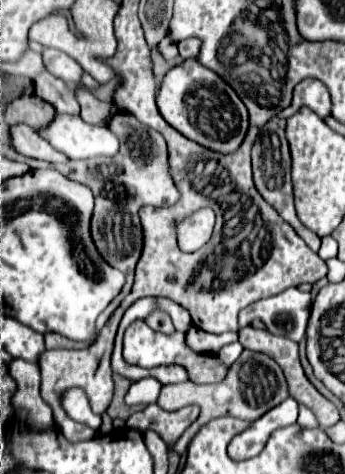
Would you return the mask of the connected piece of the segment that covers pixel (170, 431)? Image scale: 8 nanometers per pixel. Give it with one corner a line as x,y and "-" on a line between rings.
150,403
144,411
138,411
128,419
128,427
138,429
138,431
154,429
160,433
160,437
168,445
172,445
184,433
184,429
192,421
196,421
198,411
200,409
196,405
188,405
178,411
166,411
158,403

